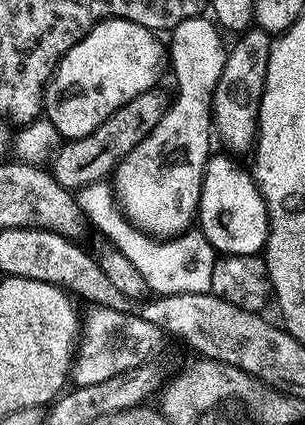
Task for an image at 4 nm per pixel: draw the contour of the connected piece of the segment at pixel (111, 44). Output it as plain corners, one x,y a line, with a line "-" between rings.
102,19
89,30
86,35
75,44
58,63
52,78
45,84
43,94
43,115
54,126
56,134
62,140
72,141
81,139
91,133
111,113
115,113
127,101
139,97
139,93
154,90
157,74
161,71
163,51
157,48
154,32
140,27
126,19

